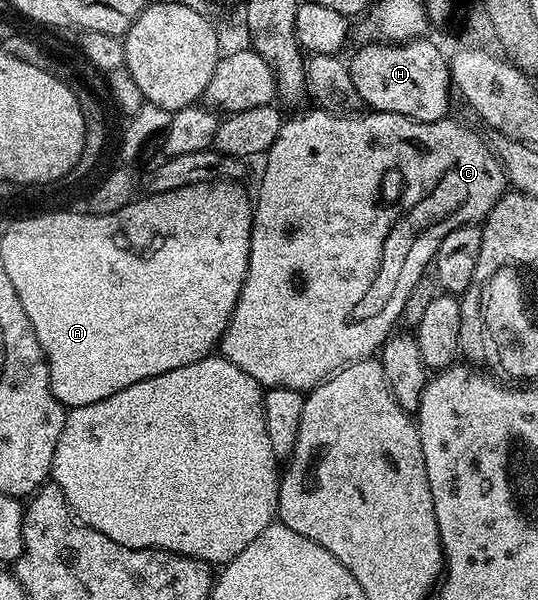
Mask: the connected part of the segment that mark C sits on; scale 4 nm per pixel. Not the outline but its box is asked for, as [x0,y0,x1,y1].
[219,109,507,391]

